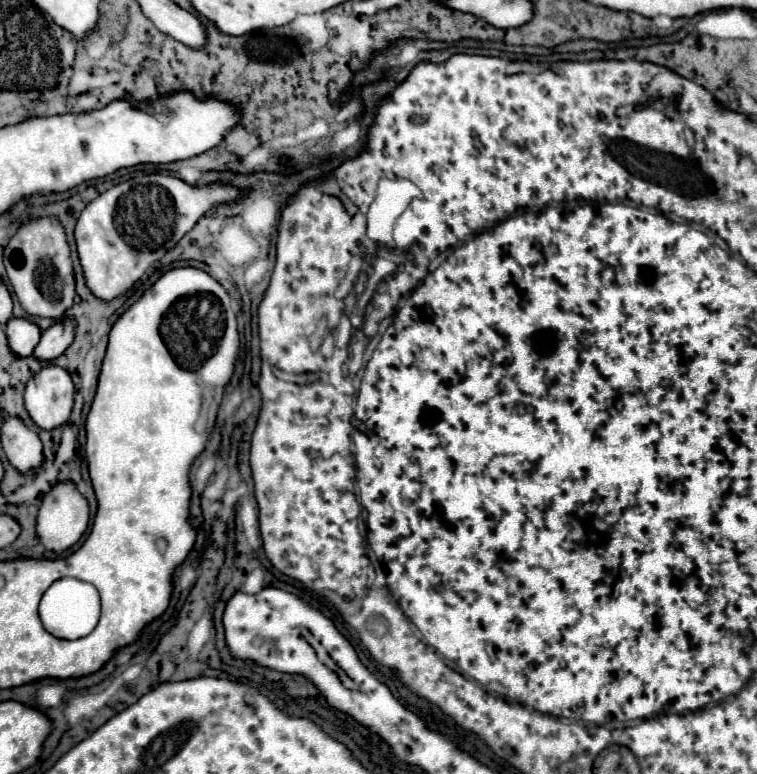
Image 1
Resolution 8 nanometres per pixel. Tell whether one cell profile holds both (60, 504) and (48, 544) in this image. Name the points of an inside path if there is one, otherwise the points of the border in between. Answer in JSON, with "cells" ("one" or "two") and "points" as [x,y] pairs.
{"cells":"one","points":[[65,524]]}

